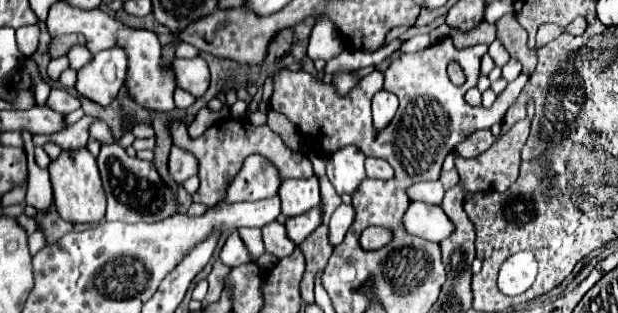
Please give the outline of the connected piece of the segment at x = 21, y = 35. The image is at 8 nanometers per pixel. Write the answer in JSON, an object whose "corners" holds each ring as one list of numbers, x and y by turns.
{"corners":[[39,23,17,29,17,45,23,55,33,55,39,43]]}

